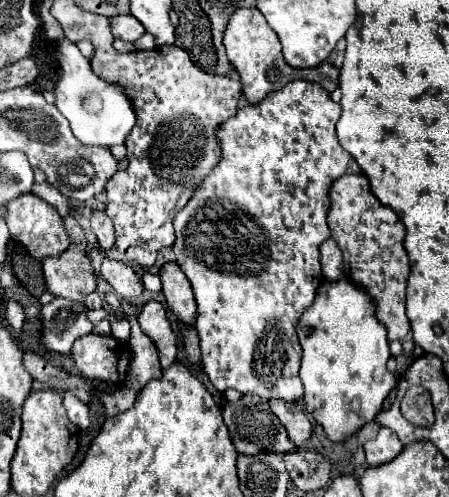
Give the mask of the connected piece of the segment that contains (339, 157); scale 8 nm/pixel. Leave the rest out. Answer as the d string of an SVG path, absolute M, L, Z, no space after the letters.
M296 80L292 84L286 84L280 92L270 92L260 104L256 106L246 106L238 110L234 118L224 122L218 130L218 138L222 142L222 160L220 164L210 172L208 178L202 180L202 184L196 188L192 200L186 204L184 210L180 210L174 216L174 230L176 230L176 242L172 246L176 254L178 266L184 270L188 276L194 298L198 304L198 318L196 318L196 330L200 336L200 348L202 348L202 366L204 372L208 374L210 382L214 384L216 390L224 392L228 388L238 390L240 394L258 394L264 398L282 398L288 402L298 402L302 398L302 380L298 376L300 368L300 358L302 358L302 348L298 342L296 334L296 324L302 316L302 312L312 304L316 298L316 292L322 284L320 276L320 252L318 246L330 238L330 228L326 222L328 214L328 188L332 180L340 178L350 162L350 154L340 146L338 136L336 136L336 122L340 118L340 104L332 102L328 92L320 88L318 84Z

